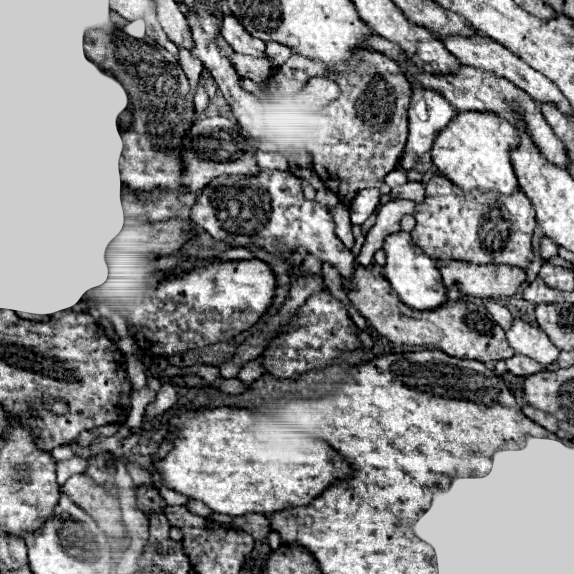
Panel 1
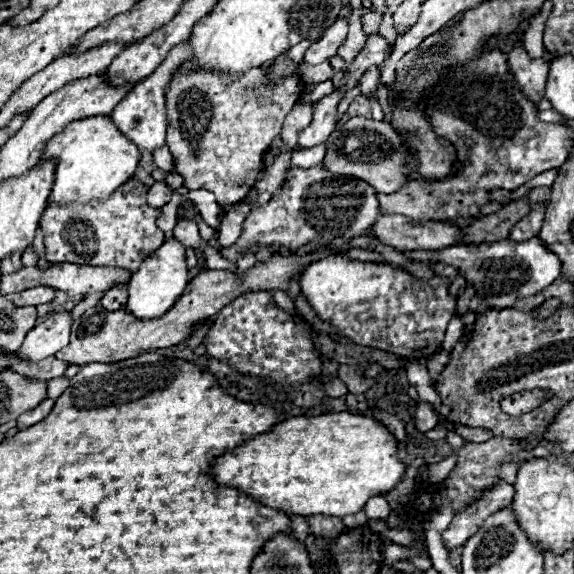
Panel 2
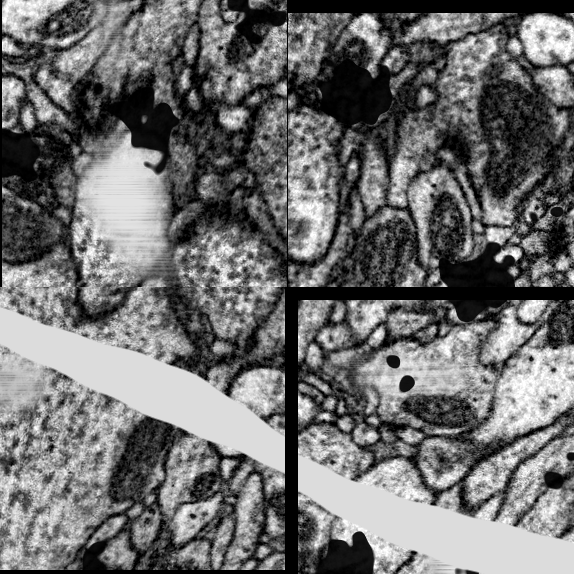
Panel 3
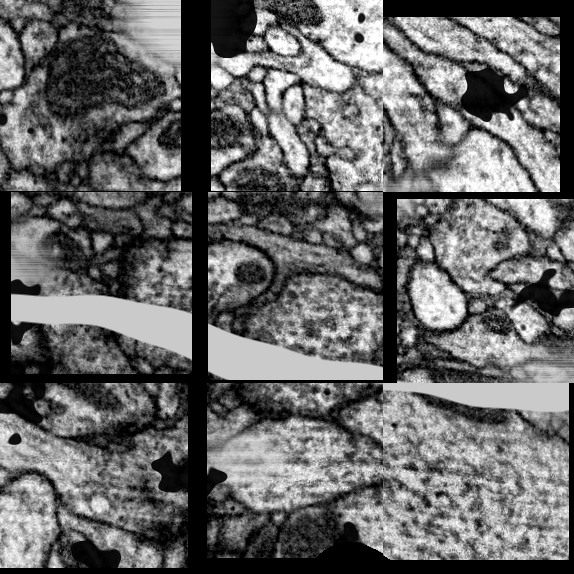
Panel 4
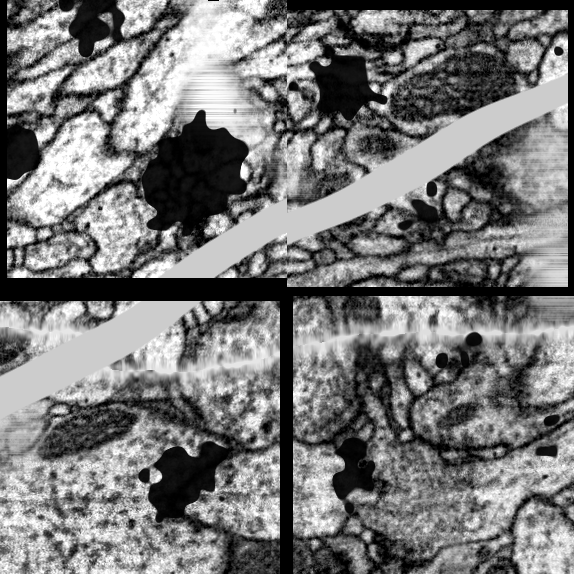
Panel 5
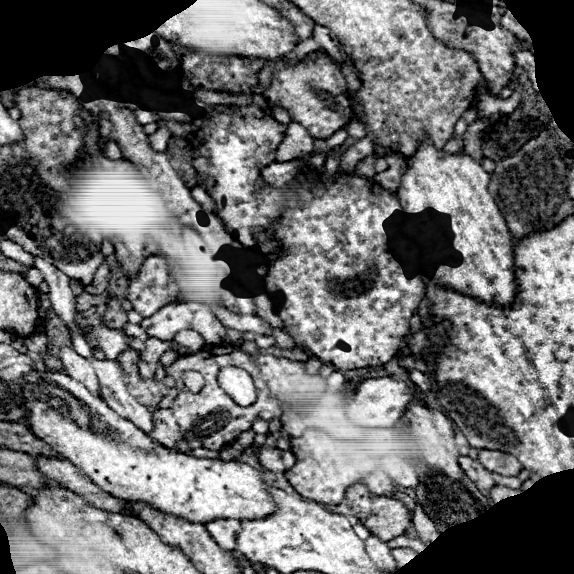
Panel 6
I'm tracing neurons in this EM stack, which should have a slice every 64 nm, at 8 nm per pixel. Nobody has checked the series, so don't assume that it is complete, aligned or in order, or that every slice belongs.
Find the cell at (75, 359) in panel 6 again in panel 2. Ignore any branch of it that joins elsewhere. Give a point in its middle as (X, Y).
(336, 33)

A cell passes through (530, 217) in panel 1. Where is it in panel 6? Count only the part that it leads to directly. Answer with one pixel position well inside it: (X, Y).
(326, 467)

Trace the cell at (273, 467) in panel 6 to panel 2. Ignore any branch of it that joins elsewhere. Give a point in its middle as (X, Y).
(158, 194)

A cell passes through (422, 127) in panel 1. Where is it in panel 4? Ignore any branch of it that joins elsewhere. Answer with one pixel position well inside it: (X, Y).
(455, 130)

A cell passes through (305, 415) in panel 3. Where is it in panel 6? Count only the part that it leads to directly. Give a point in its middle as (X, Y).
(380, 403)

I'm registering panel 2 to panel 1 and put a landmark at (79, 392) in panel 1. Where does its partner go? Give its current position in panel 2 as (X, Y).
(494, 392)

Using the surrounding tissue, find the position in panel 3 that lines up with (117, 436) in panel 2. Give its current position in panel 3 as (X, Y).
(96, 446)

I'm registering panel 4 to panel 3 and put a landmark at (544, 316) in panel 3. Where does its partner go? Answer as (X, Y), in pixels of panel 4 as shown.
(286, 26)

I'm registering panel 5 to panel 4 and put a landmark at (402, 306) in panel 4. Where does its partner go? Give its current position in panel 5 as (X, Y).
(196, 339)

